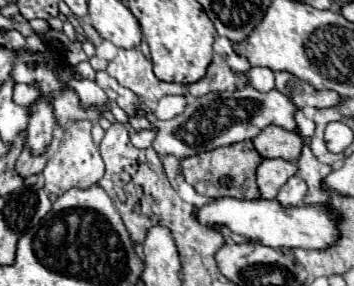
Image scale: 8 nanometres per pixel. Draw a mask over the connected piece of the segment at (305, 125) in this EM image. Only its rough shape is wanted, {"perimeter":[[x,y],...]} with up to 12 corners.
{"perimeter":[[296,113],[296,131],[306,139],[314,133],[314,121]]}

